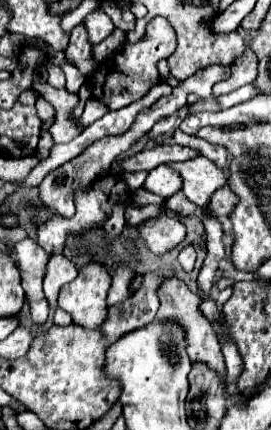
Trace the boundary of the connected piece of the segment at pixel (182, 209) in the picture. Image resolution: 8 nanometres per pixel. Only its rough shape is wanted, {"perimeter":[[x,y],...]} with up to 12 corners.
{"perimeter":[[183,196],[167,198],[167,208],[179,216],[203,216],[203,210]]}

